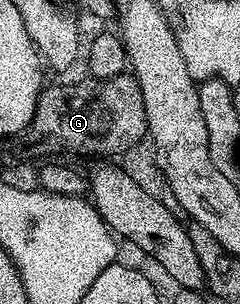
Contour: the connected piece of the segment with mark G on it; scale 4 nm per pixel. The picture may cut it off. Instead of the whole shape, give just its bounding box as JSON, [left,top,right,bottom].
[31,73,146,154]

